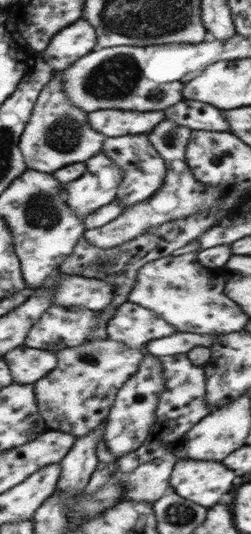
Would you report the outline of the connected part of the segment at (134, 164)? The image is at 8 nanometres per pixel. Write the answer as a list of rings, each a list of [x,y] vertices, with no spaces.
[[[147,134],[139,136],[117,136],[107,137],[102,146],[102,152],[109,156],[109,159],[122,170],[122,177],[116,198],[125,207],[143,203],[144,200],[157,195],[159,187],[165,180],[166,168],[163,158],[159,156],[157,149],[149,142]]]

